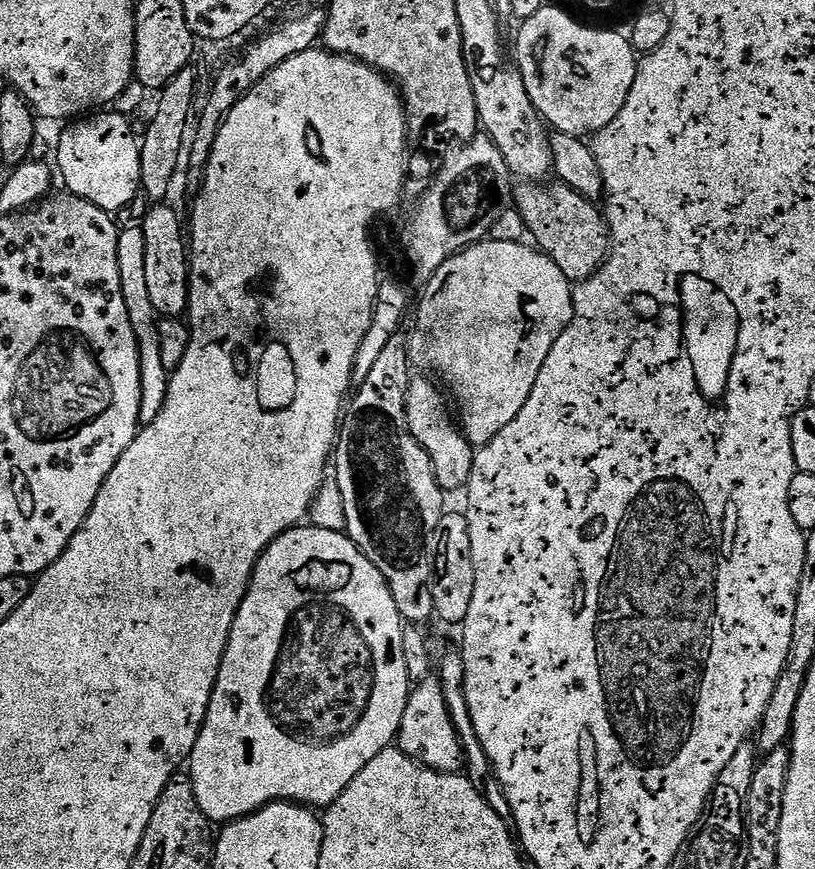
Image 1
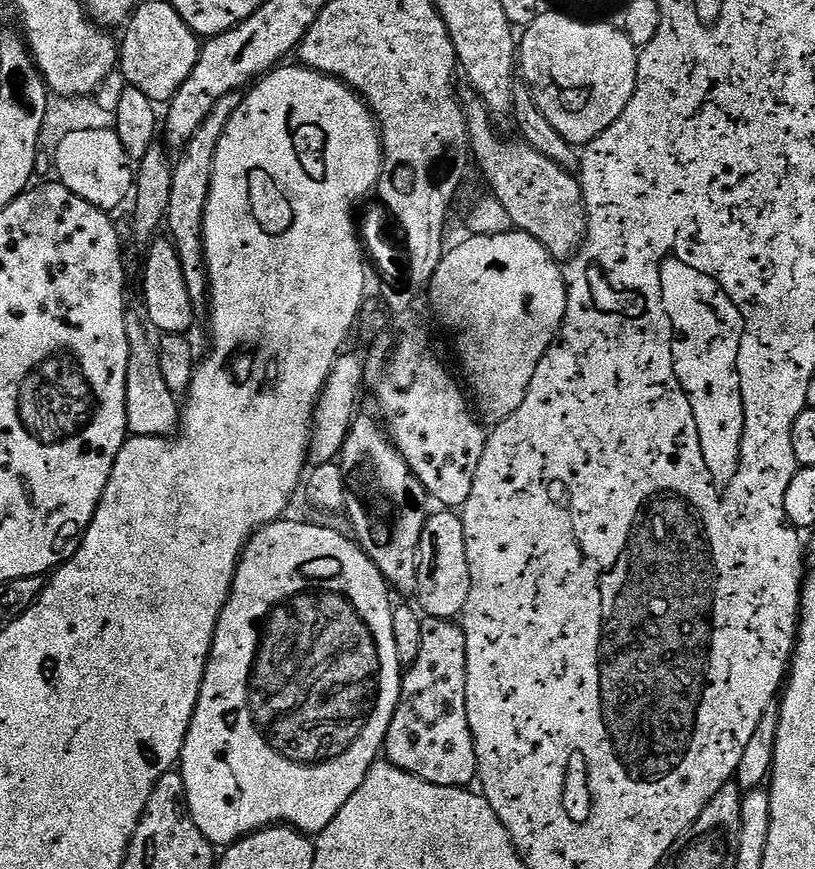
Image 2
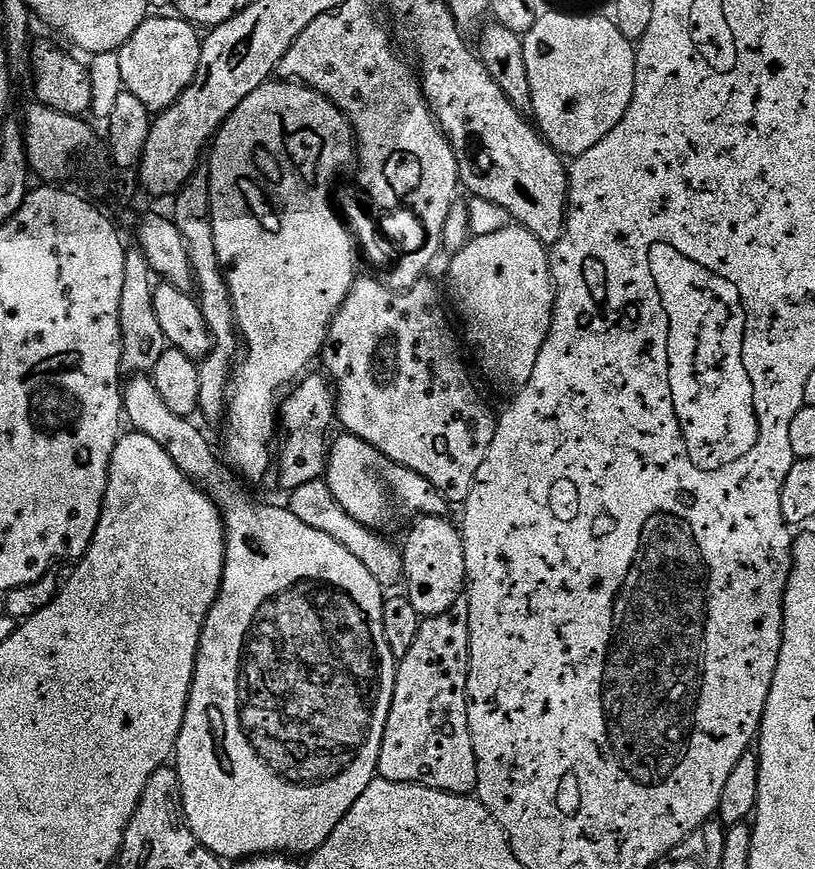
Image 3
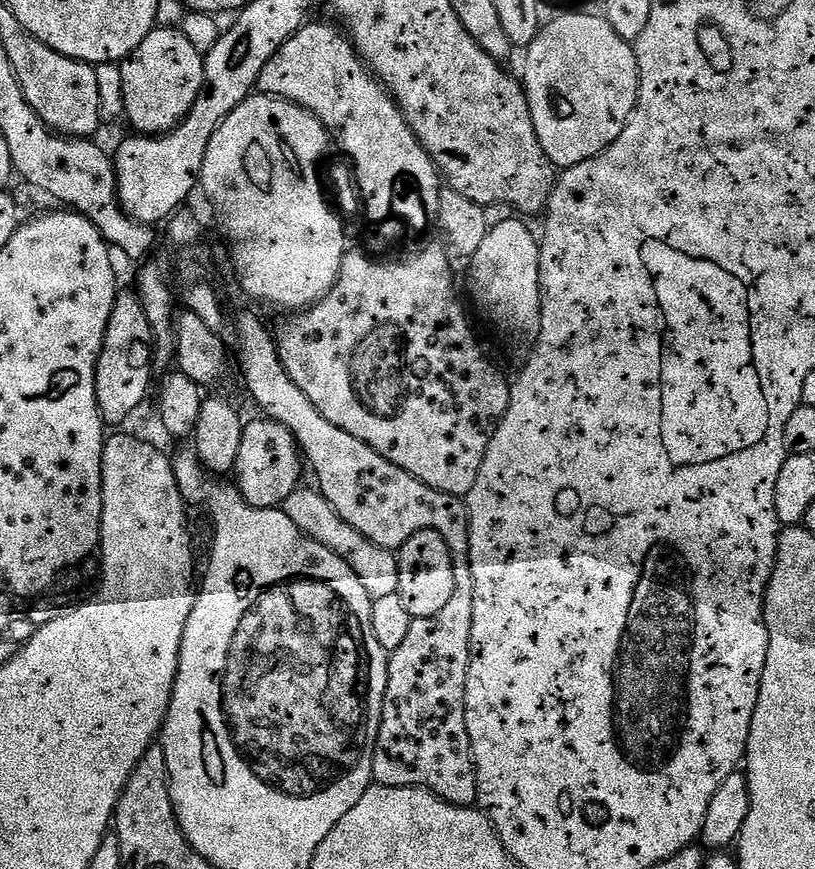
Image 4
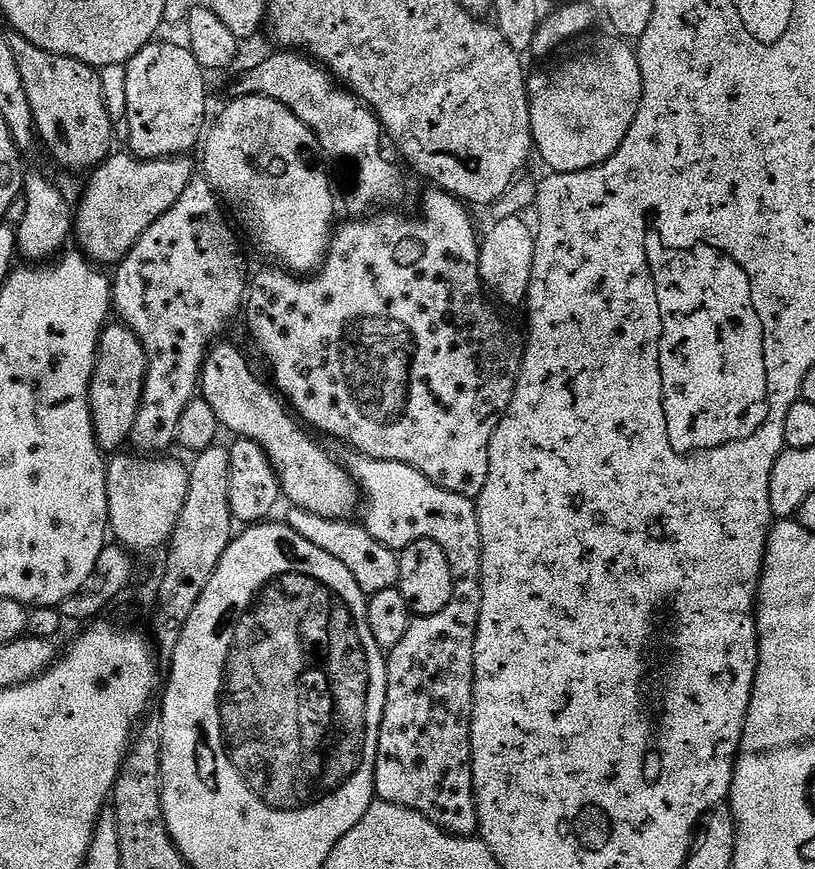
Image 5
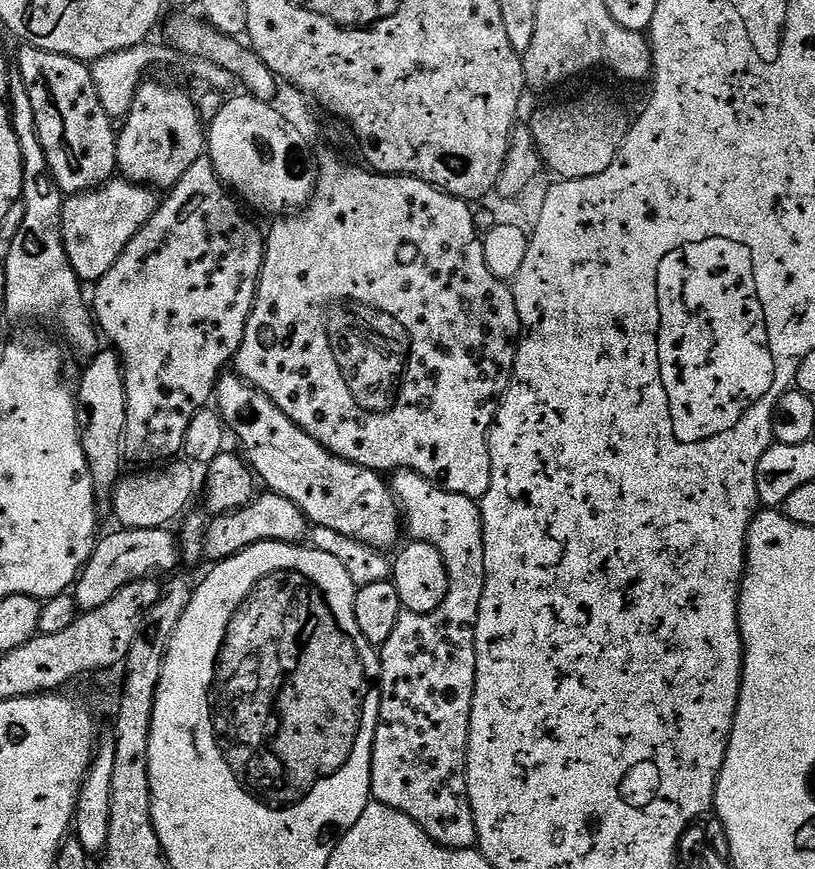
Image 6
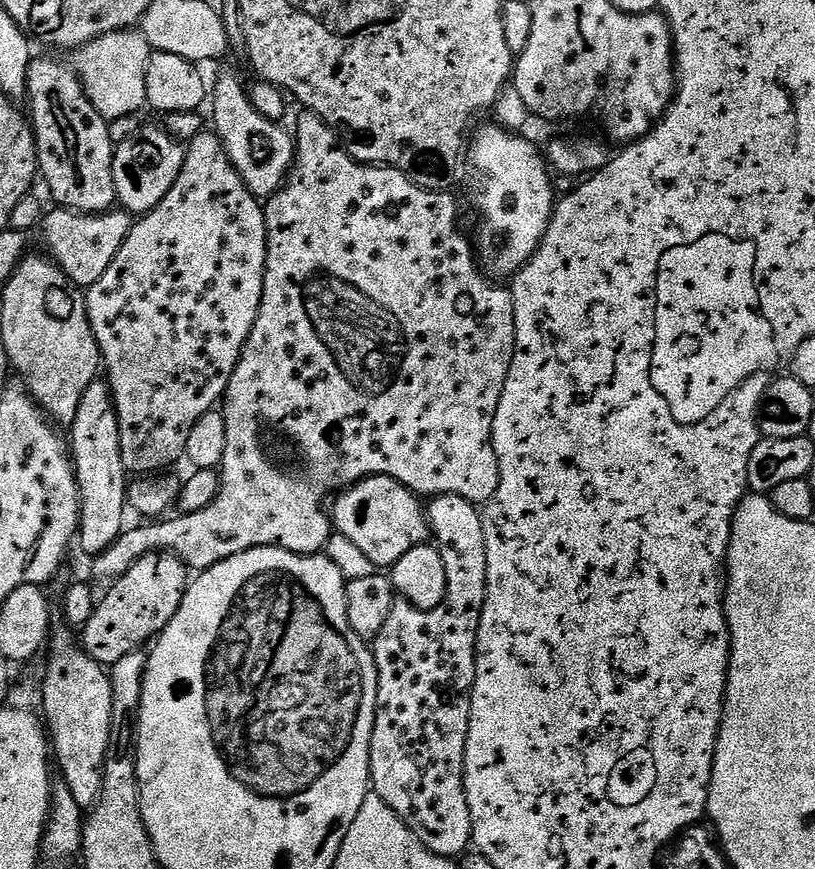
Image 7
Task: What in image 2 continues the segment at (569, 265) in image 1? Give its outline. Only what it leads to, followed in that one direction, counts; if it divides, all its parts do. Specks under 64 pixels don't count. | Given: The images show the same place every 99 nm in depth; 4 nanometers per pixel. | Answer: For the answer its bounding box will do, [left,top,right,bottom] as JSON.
[466,98,588,262]

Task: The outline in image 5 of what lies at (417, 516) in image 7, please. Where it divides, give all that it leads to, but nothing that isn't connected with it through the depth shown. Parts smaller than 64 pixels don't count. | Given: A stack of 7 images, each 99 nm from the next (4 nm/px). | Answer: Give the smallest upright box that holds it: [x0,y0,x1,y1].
[199,343,362,518]

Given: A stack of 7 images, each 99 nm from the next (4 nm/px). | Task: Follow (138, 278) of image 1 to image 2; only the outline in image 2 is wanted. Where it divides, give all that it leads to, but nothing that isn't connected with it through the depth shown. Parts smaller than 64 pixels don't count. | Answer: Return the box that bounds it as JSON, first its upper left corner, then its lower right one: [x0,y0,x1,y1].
[126,319,182,437]

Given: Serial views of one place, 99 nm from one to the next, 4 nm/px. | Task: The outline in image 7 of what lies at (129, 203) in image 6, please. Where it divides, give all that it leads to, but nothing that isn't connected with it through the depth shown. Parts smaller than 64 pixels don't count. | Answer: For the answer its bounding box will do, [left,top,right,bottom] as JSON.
[44,207,134,290]

